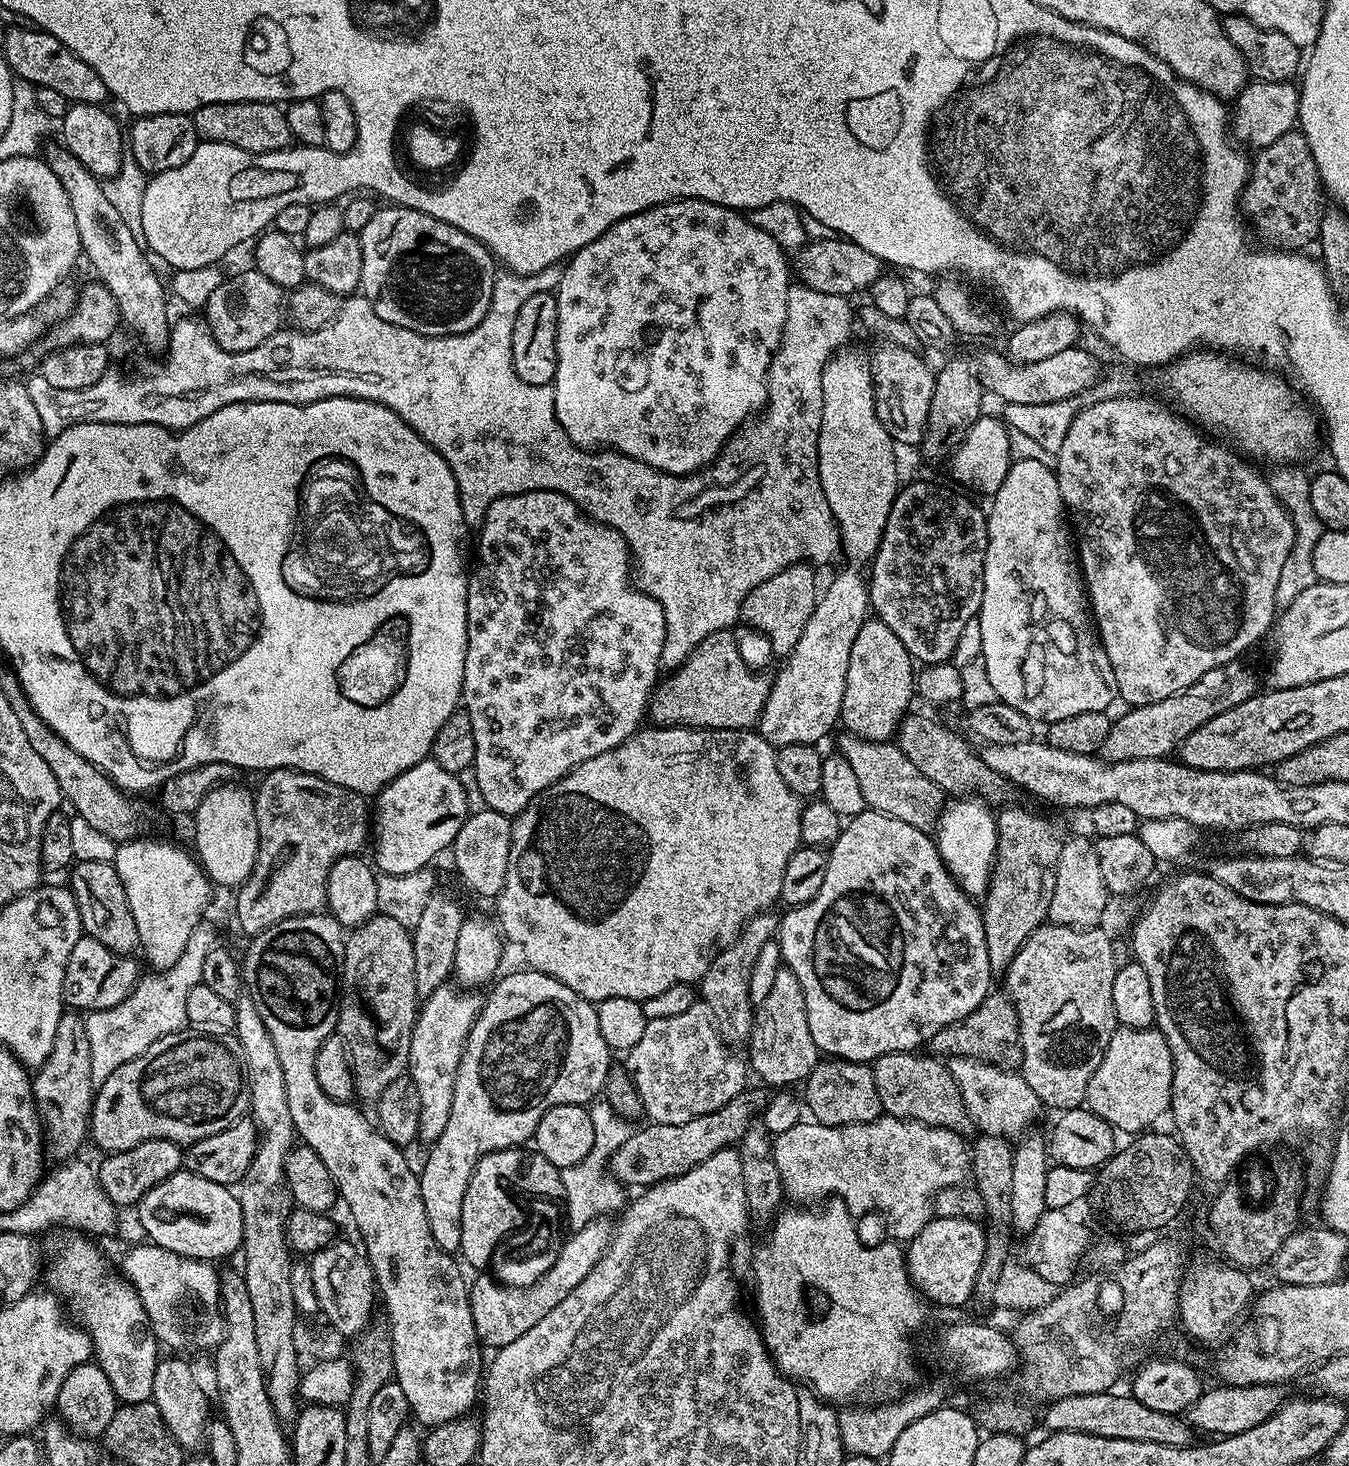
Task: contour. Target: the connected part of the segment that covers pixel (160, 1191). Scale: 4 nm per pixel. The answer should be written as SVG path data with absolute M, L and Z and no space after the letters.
M187 1170L158 1182L158 1186L140 1199L135 1212L141 1230L151 1243L191 1260L217 1262L231 1252L239 1253L244 1243L239 1195L229 1186L219 1185Z

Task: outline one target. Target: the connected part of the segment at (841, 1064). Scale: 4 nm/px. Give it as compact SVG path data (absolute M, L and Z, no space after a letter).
M825 1059L803 1081L802 1100L811 1119L817 1124L842 1126L874 1122L882 1114L878 1086L874 1086L874 1074L867 1063L854 1060Z

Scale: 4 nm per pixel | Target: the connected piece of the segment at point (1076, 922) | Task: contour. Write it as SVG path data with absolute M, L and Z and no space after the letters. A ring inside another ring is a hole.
M1084 836L1067 837L1058 854L1054 895L1050 898L1048 920L1071 928L1090 928L1101 923L1108 908L1110 893L1102 882L1102 865L1098 862L1095 843Z

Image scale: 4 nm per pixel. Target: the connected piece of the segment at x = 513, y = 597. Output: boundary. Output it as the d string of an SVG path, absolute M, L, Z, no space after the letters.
M523 492L517 496L503 496L486 510L480 535L480 561L468 577L468 641L462 678L462 708L468 712L473 727L476 758L474 763L476 792L487 807L498 814L514 818L540 792L561 780L576 765L614 750L635 732L641 731L650 708L650 697L661 675L660 655L666 642L666 614L650 594L640 591L634 583L634 561L628 543L609 524L591 519L576 503L560 492Z

